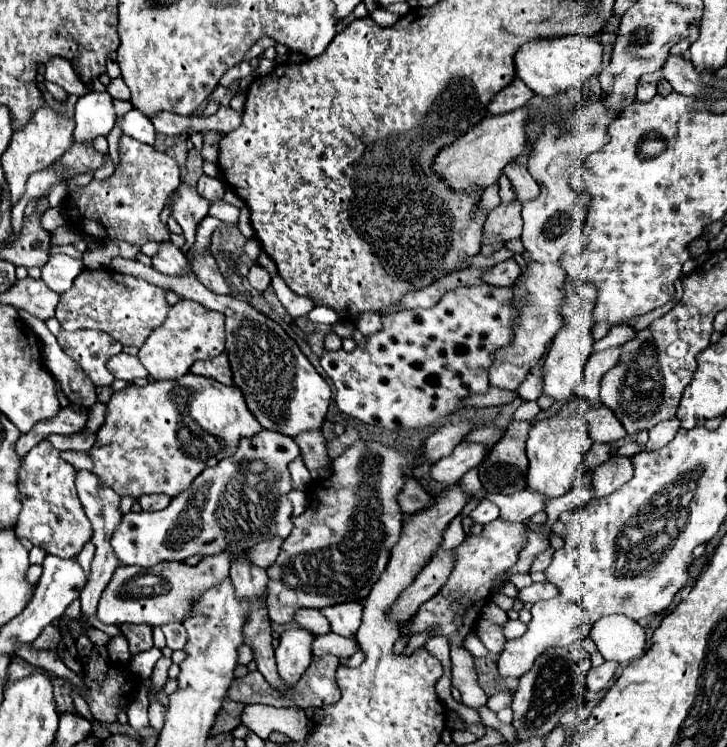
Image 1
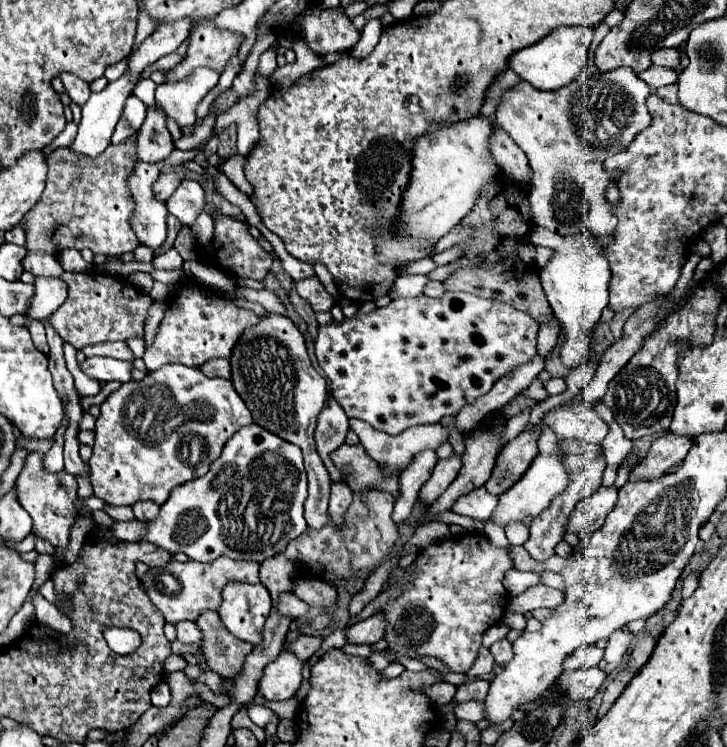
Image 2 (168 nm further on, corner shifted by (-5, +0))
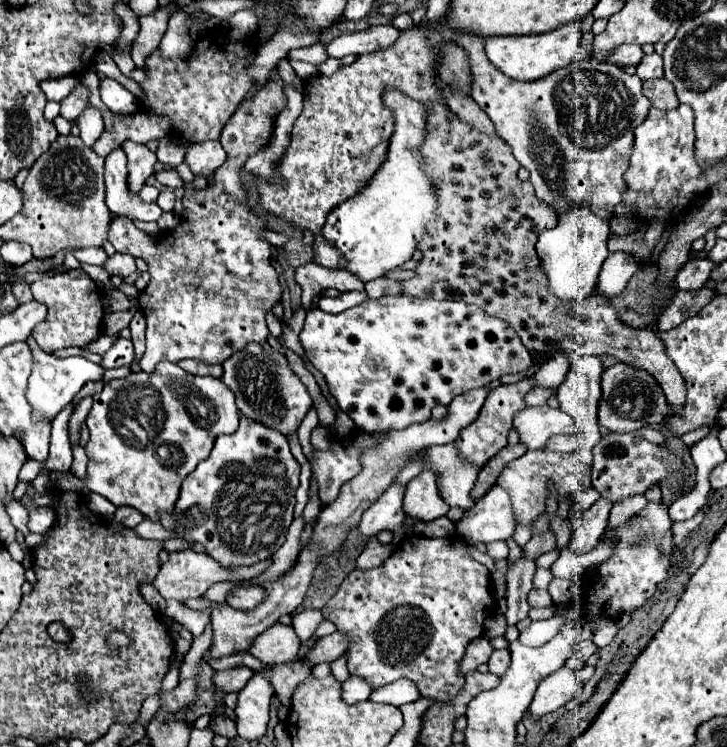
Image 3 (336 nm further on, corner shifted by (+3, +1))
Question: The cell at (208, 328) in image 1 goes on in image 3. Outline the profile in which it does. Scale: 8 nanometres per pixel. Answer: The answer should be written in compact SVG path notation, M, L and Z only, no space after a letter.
M268 80L252 98L244 100L222 130L220 144L226 150L226 162L216 170L214 182L202 190L186 188L184 192L184 212L180 224L174 230L150 236L138 230L130 218L114 218L110 224L108 240L118 254L130 254L142 258L148 264L152 276L144 292L140 292L140 310L146 318L146 352L140 358L140 368L152 372L162 360L180 362L184 358L196 358L206 364L222 364L234 352L246 348L250 342L268 342L266 312L272 310L282 296L282 286L278 282L278 272L272 268L272 246L264 240L266 220L254 214L248 204L248 194L244 190L242 168L244 162L262 150L274 130L276 114L286 106L284 88Z

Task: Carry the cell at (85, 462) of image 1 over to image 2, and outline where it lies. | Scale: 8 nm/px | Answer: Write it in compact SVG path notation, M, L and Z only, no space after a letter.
M56 437L56 443L52 445L52 449L46 453L44 465L48 471L62 471L64 469L64 457L62 457L62 439Z

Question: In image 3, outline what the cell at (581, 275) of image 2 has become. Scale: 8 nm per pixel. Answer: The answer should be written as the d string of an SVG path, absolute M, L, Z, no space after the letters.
M576 204L572 210L558 216L558 224L538 236L536 252L548 274L548 290L564 302L578 302L590 296L596 288L596 280L602 262L608 258L610 222L592 212L590 204Z

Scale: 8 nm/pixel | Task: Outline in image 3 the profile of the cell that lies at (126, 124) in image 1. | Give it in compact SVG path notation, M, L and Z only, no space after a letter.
M104 78L100 82L100 98L114 114L132 114L138 112L136 96L132 96L122 84L112 78Z

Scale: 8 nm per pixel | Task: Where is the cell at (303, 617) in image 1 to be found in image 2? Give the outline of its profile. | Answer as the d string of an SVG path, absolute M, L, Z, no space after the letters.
M282 593L280 603L278 603L278 611L288 615L288 617L302 619L310 611L310 607L304 601L300 601L300 597L296 597L294 593Z

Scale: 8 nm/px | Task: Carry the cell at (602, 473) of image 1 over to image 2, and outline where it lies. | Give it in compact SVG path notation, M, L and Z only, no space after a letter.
M600 485L594 491L594 495L590 495L586 501L582 501L574 509L574 513L572 513L572 517L566 525L566 531L572 531L572 533L578 533L578 531L592 533L592 531L596 531L604 523L606 515L614 509L616 497L618 497L616 485L610 485L610 487Z

